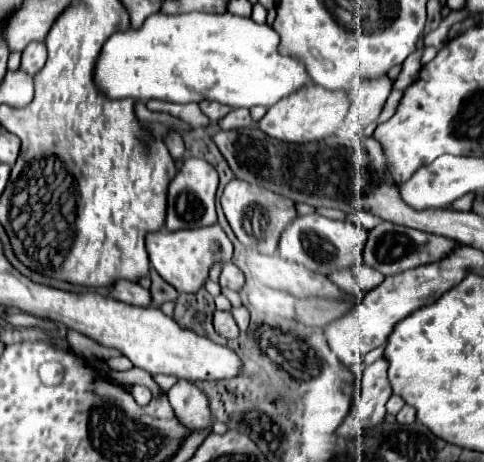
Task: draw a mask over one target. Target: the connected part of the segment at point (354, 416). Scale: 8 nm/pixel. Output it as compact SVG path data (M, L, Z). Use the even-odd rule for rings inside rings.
M381 358L365 368L360 381L360 396L351 404L351 414L343 420L337 436L353 440L359 432L369 432L383 424L385 402L391 396L387 380L387 362Z

